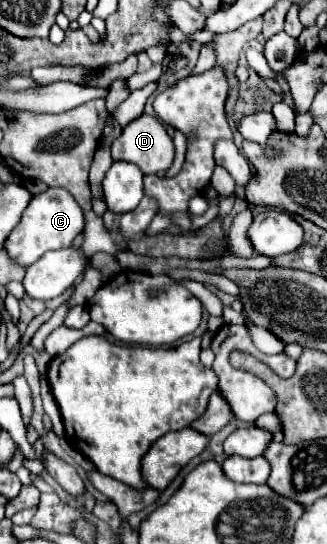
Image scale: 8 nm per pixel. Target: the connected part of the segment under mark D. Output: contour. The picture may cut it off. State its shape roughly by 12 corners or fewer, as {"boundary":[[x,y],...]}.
{"boundary":[[142,114],[112,142],[112,158],[144,174],[172,166],[174,142]]}

